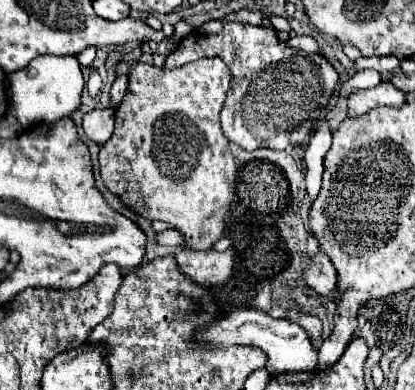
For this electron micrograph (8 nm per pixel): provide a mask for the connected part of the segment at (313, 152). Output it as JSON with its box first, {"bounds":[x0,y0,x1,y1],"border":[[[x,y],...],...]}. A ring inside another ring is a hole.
{"bounds":[305,118,332,199],"border":[[[325,118],[320,119],[316,126],[315,135],[311,137],[311,141],[307,143],[307,149],[305,149],[305,163],[307,163],[305,181],[307,181],[307,193],[311,199],[315,199],[321,189],[321,175],[323,175],[321,161],[330,149],[331,143],[332,130],[330,125]]]}

